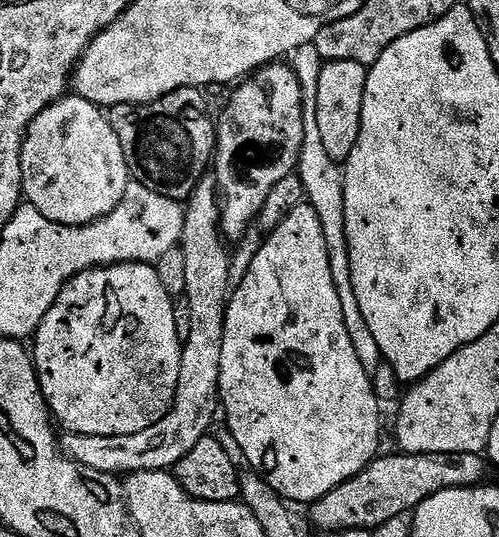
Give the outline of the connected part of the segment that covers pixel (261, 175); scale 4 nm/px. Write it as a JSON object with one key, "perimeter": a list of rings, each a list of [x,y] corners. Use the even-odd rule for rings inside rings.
{"perimeter":[[[274,62],[258,68],[232,89],[229,101],[216,121],[217,147],[211,161],[211,172],[221,195],[221,235],[226,241],[241,240],[260,217],[263,202],[276,183],[297,172],[303,150],[303,90],[292,67],[285,62]]]}

